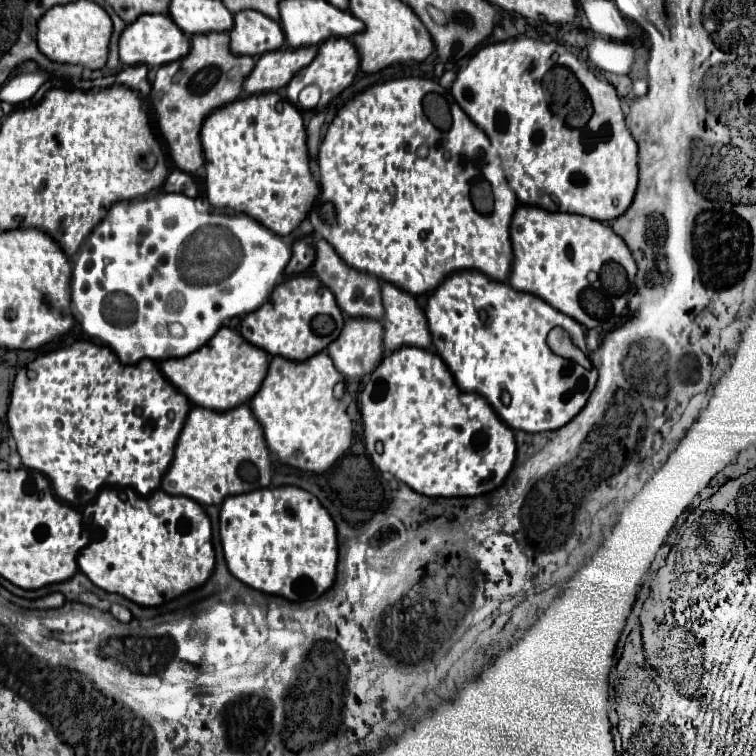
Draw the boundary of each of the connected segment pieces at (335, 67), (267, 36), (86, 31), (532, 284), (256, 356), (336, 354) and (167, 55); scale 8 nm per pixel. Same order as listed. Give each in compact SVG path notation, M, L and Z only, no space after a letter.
M344 37L328 39L324 45L318 47L316 59L314 59L308 67L304 67L302 71L298 71L298 73L294 75L294 79L292 79L292 81L288 83L288 87L286 87L286 95L288 95L288 99L290 99L296 107L300 107L300 103L298 103L298 93L300 93L306 85L318 85L320 91L322 91L320 107L324 107L328 101L332 101L332 99L334 99L336 95L340 95L346 87L352 85L352 81L354 81L354 77L356 77L356 73L358 73L358 67L360 67L360 55L358 55L356 47L354 47L348 39L344 39Z
M240 11L230 31L230 47L236 55L264 55L284 45L280 23L268 19L260 11Z
M74 1L70 5L56 5L48 9L38 23L38 47L48 59L56 63L82 65L92 71L98 71L106 65L110 37L112 19L94 1Z
M520 205L512 217L510 239L514 265L508 283L516 291L544 299L586 329L600 327L608 333L622 323L624 307L616 309L614 301L628 295L636 277L636 263L626 243L606 223L584 215L550 213Z
M222 327L204 347L200 347L192 355L186 355L184 359L166 359L160 369L166 379L194 405L224 411L236 405L244 405L256 395L268 373L268 363L270 357L264 349L258 349L252 343L244 341L244 337L236 331Z
M348 319L340 337L326 351L346 381L366 379L384 355L382 337L384 327L380 321Z
M142 15L136 23L128 25L120 35L120 61L124 65L148 65L148 67L160 67L168 61L176 61L188 53L188 35L180 31L168 19L168 15Z

